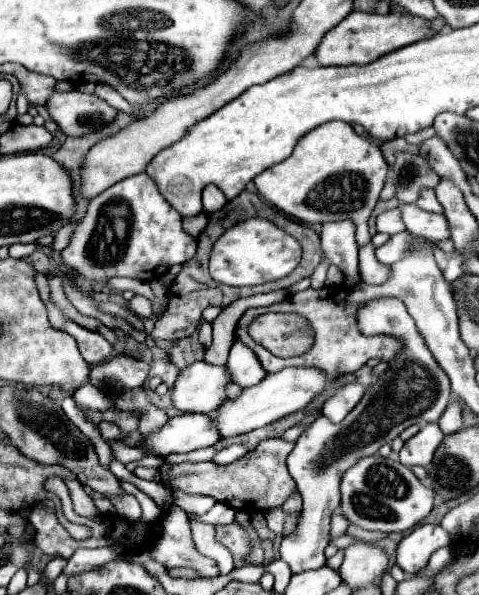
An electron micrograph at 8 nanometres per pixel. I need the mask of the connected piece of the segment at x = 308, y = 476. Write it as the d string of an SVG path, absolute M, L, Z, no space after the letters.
M376 298L360 306L356 314L358 328L364 336L394 336L402 342L402 350L388 362L388 370L368 386L356 408L340 422L334 424L326 416L318 416L310 428L296 440L288 456L288 470L294 478L304 508L292 536L282 538L280 558L290 566L292 574L316 570L324 566L324 548L330 540L330 516L340 504L340 480L344 472L362 456L376 454L386 442L392 442L402 430L412 424L438 422L440 414L450 402L448 376L436 364L424 338L420 336L412 316L406 312L404 302L398 298Z

